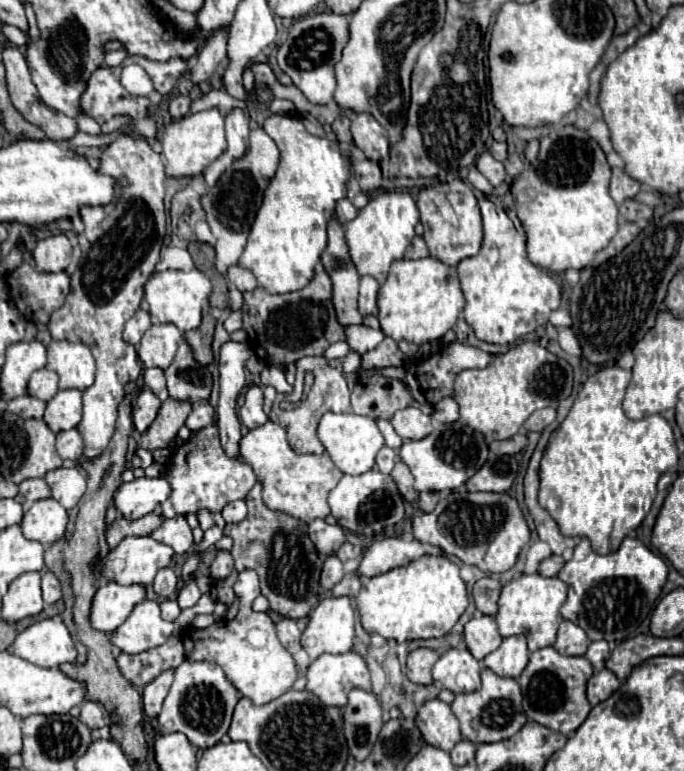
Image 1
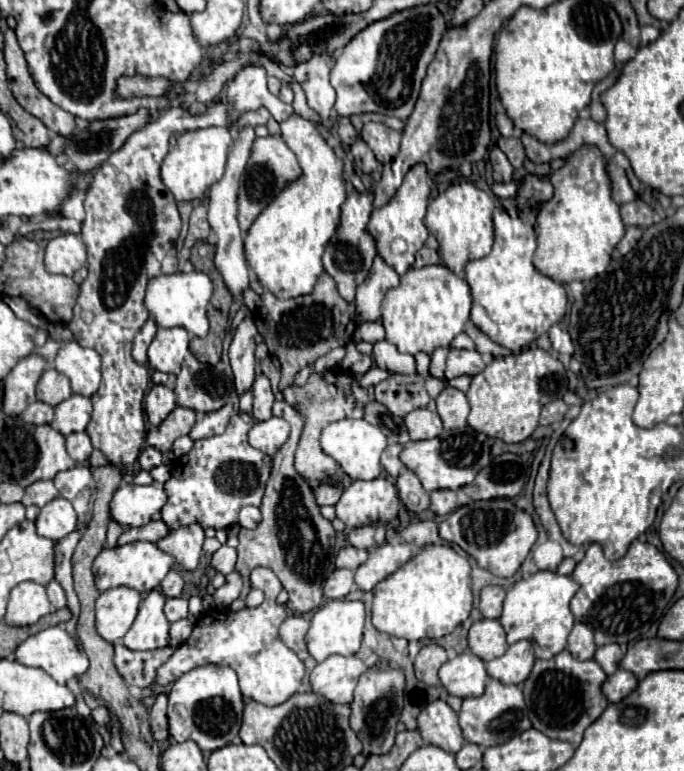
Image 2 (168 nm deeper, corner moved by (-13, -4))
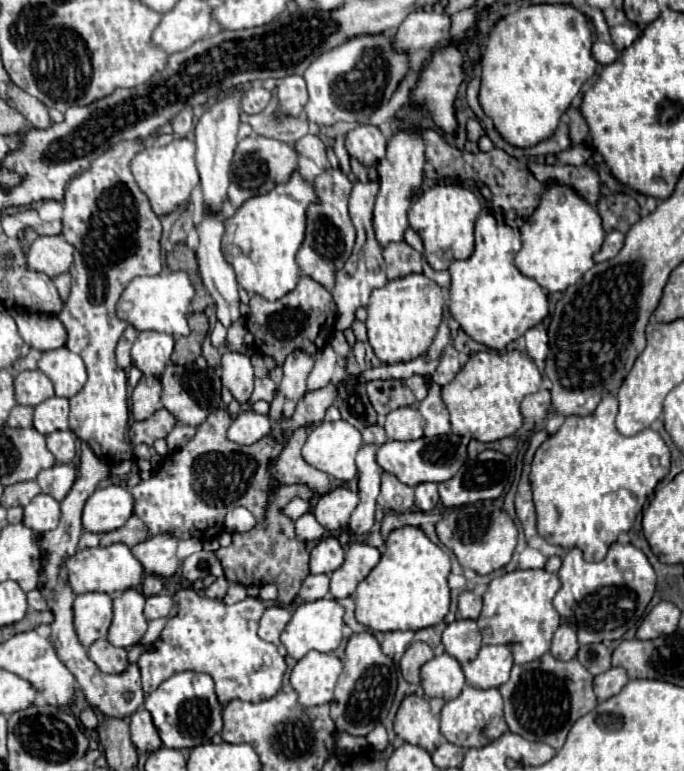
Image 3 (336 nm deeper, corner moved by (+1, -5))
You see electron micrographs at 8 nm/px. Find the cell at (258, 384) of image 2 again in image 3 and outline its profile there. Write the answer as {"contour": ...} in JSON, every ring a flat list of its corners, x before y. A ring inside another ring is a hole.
{"contour":[[226,352,222,356,220,378,240,404,246,404,250,400,252,388,254,388,254,372,252,372,252,364,248,356,238,352]]}

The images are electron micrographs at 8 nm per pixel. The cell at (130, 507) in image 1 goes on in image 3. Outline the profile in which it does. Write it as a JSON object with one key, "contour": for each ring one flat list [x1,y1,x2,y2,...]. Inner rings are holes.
{"contour":[[110,484,98,488,86,502,82,514,82,526,88,532,104,534,122,528,134,514,134,496,118,486]]}

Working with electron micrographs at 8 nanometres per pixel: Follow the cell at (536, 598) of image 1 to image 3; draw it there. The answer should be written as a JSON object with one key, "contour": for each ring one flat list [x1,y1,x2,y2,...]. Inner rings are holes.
{"contour":[[514,570,494,578,484,594,482,614,476,620,482,632,482,644,510,646,516,664,526,664,544,656,560,626,560,616,552,606,552,598,560,586,560,578,546,570]]}

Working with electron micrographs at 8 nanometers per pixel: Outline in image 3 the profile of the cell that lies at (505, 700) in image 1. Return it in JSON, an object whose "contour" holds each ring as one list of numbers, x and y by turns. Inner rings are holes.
{"contour":[[466,686,462,694,454,700,448,700,442,708,442,718,440,718,440,732,442,736,462,748,482,748,500,738,508,726,504,720,502,712,502,694,498,688,476,688,476,686]]}

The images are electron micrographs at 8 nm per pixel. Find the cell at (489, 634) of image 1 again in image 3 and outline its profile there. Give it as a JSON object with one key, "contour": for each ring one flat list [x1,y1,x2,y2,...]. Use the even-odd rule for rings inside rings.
{"contour":[[458,618,446,626,442,634,442,644,450,656,454,656,460,664,466,664,478,656,482,648,482,634,478,634,476,620]]}

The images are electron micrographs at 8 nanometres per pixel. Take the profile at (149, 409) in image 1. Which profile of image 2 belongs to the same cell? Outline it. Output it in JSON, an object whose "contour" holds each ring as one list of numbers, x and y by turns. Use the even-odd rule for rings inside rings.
{"contour":[[152,385,152,389,146,395,146,415,150,425,160,425,164,417,176,407,176,395,166,385]]}

